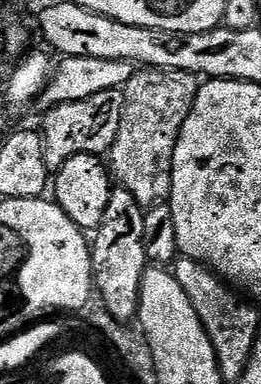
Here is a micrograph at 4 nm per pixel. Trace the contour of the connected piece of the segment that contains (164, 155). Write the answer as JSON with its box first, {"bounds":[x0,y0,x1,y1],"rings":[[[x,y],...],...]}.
{"bounds":[109,68,199,208],"rings":[[[139,68],[132,73],[123,95],[127,103],[117,132],[117,140],[109,151],[109,170],[114,181],[129,192],[145,208],[160,200],[170,199],[173,156],[185,120],[190,116],[199,95],[198,77],[180,70]]]}

